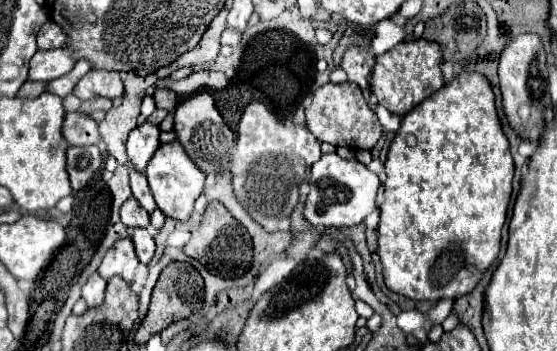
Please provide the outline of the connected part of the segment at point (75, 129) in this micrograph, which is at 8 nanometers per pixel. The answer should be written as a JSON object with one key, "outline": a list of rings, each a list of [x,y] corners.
{"outline":[[[79,112],[65,114],[63,138],[69,142],[69,146],[89,146],[89,144],[99,144],[99,130],[97,124]]]}

